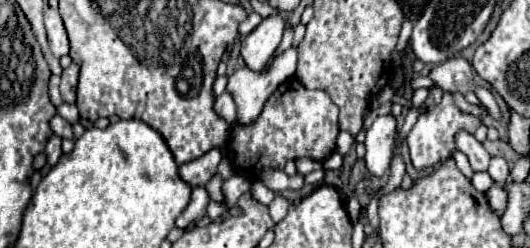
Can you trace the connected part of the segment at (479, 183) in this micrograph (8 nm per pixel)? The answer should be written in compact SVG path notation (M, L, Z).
M475 173L471 181L473 181L475 189L481 191L481 193L483 193L483 191L489 191L491 185L495 185L495 181L489 177L489 173Z

